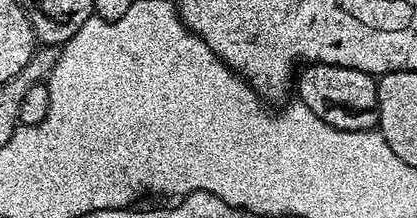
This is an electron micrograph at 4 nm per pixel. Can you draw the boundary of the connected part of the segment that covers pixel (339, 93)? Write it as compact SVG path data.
M307 63L298 70L297 89L298 85L298 100L303 101L317 119L325 119L329 127L337 127L340 131L365 131L378 126L377 81L372 74L353 67Z

